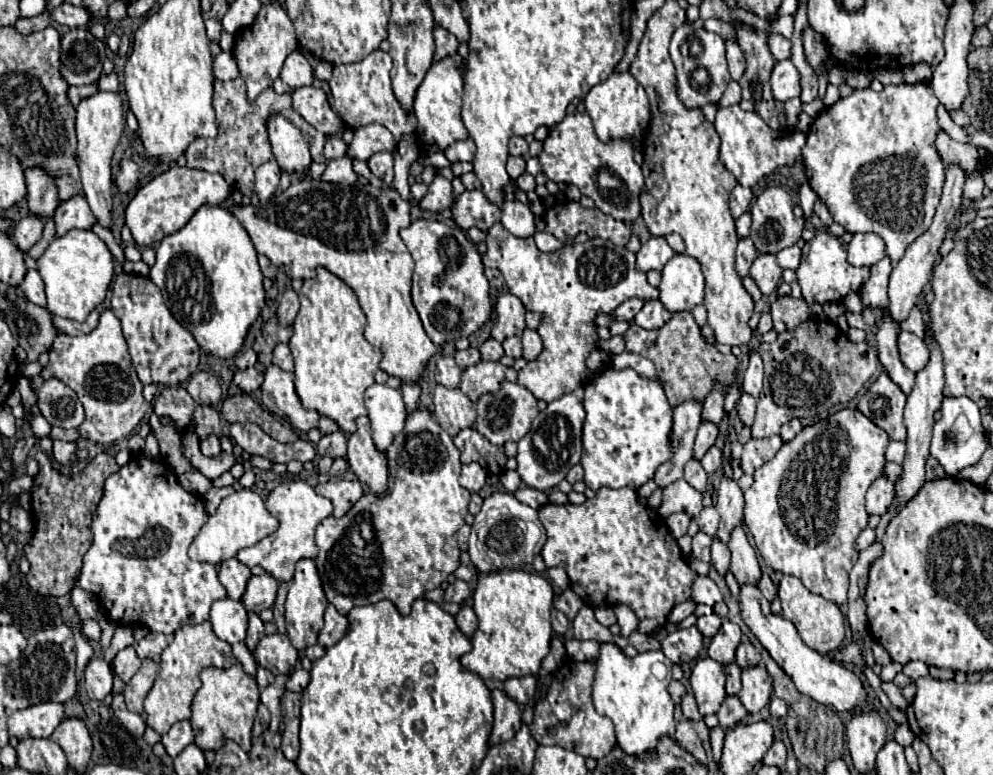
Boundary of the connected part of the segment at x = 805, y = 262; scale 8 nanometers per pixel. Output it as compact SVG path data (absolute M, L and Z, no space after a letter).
M819 231L811 241L805 243L803 247L803 259L797 273L797 283L801 285L803 299L813 305L825 305L825 303L841 303L851 291L859 293L859 289L867 283L871 271L867 267L853 267L847 263L847 251L841 245L839 237Z

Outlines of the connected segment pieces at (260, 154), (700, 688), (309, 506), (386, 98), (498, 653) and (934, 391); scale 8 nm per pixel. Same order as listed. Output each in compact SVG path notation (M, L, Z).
M239 77L237 79L229 79L229 81L215 79L213 109L217 113L219 135L217 135L217 139L195 139L195 143L191 143L191 147L185 151L187 167L189 169L203 169L203 171L209 171L209 173L219 173L219 175L223 175L223 179L227 181L227 185L231 189L241 191L247 197L251 197L251 193L253 193L253 173L255 173L255 169L274 158L267 129L263 127L263 119L267 119L267 115L271 115L271 113L273 115L275 113L283 113L293 123L295 123L295 119L299 119L297 127L301 129L301 133L309 141L313 161L315 163L327 163L327 159L323 157L325 135L319 133L315 127L311 127L307 121L303 121L301 115L297 115L293 111L289 93L277 95L269 87L267 91L263 91L263 95L259 95L259 99L255 103L247 103L243 79L239 79Z
M711 657L699 659L691 673L691 689L699 705L699 713L715 715L725 701L725 671L723 665Z
M291 481L291 483L281 483L277 485L265 499L267 511L277 517L279 529L271 533L269 537L261 539L253 547L245 547L237 553L237 559L247 565L259 565L263 567L269 575L273 575L277 581L291 581L295 563L303 557L315 557L317 555L317 543L315 543L315 529L317 525L325 519L331 517L333 507L331 501L317 495L313 487L305 481Z
M381 49L373 51L371 55L367 55L367 59L359 61L359 63L337 65L333 69L333 79L329 81L331 107L345 121L345 125L349 125L351 129L379 123L379 125L387 127L393 133L395 143L399 143L403 135L419 137L419 123L417 123L415 113L407 111L397 101L397 97L391 89L389 71L391 71L391 57L389 57L389 53L385 53Z
M503 569L481 575L475 591L473 609L477 611L479 627L471 637L473 649L461 657L461 665L485 681L505 681L529 673L537 675L551 641L553 587L547 577L525 569Z
M927 327L927 337L929 337L929 349L931 349L931 359L927 363L927 367L923 371L917 373L915 379L915 387L911 391L911 395L907 397L907 407L905 407L905 427L907 427L907 457L903 463L903 479L899 479L899 483L895 483L897 489L897 497L895 503L907 503L923 485L925 485L925 459L929 457L929 443L931 443L931 427L933 427L933 415L935 411L941 407L943 401L943 363L941 363L941 351L939 345L933 339L933 331Z

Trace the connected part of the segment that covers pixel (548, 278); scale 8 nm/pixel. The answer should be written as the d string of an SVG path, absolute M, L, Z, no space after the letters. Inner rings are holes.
M495 223L487 231L485 243L487 253L483 255L483 265L499 269L509 293L519 297L527 311L541 315L537 333L543 341L543 351L519 371L519 385L547 403L587 383L589 369L585 359L591 351L599 349L595 325L599 313L613 313L631 297L657 299L657 289L635 267L635 253L601 237L577 245L565 243L553 253L543 253L537 249L533 237L517 239L501 223Z

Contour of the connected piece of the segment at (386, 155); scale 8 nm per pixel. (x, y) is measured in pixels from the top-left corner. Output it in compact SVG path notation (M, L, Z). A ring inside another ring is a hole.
M389 151L375 153L375 155L371 155L371 159L367 161L371 173L377 175L379 179L383 179L383 181L393 179L393 163L395 163L395 159L393 159L393 153L389 153Z

